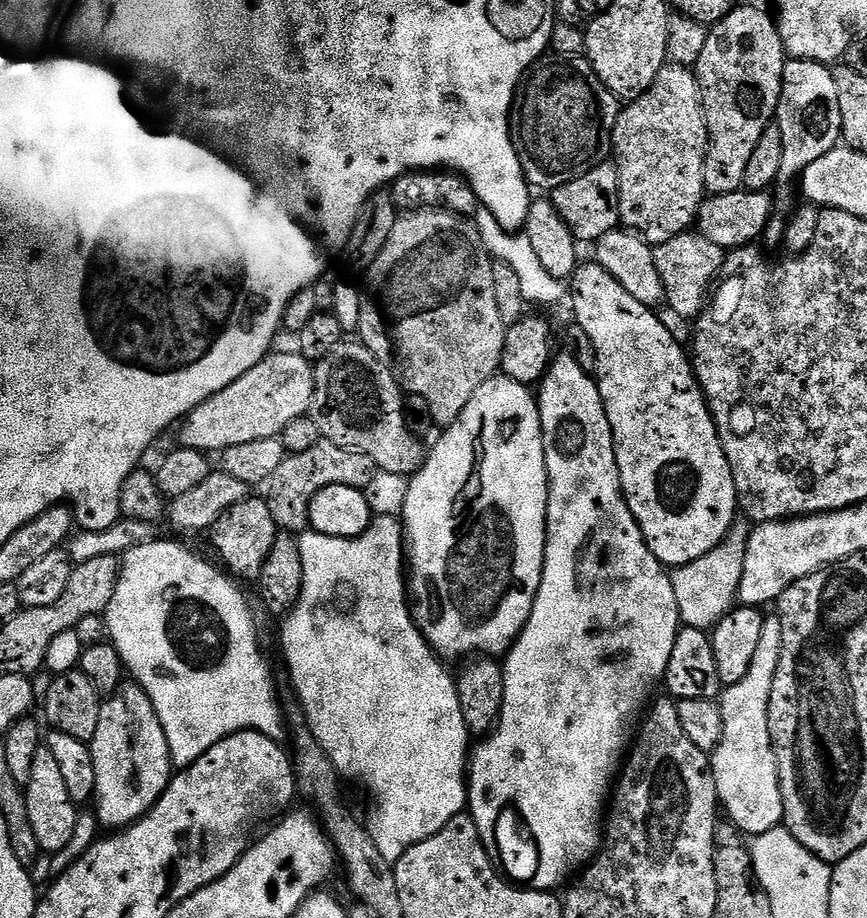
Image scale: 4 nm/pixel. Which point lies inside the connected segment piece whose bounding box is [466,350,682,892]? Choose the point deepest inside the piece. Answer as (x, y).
(597, 643)

